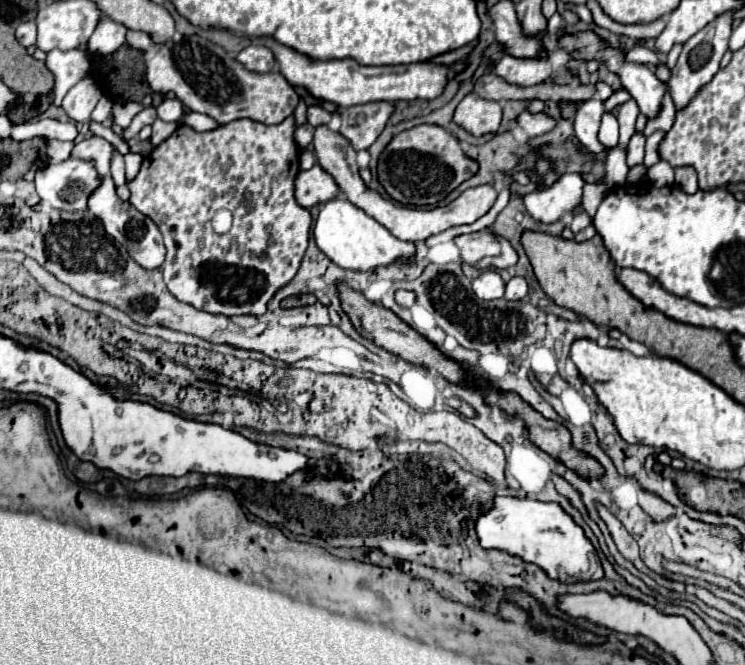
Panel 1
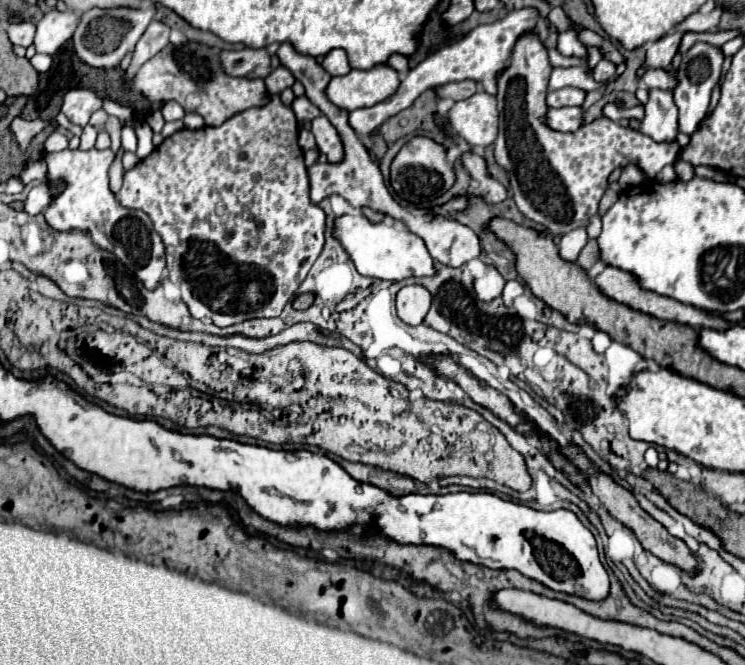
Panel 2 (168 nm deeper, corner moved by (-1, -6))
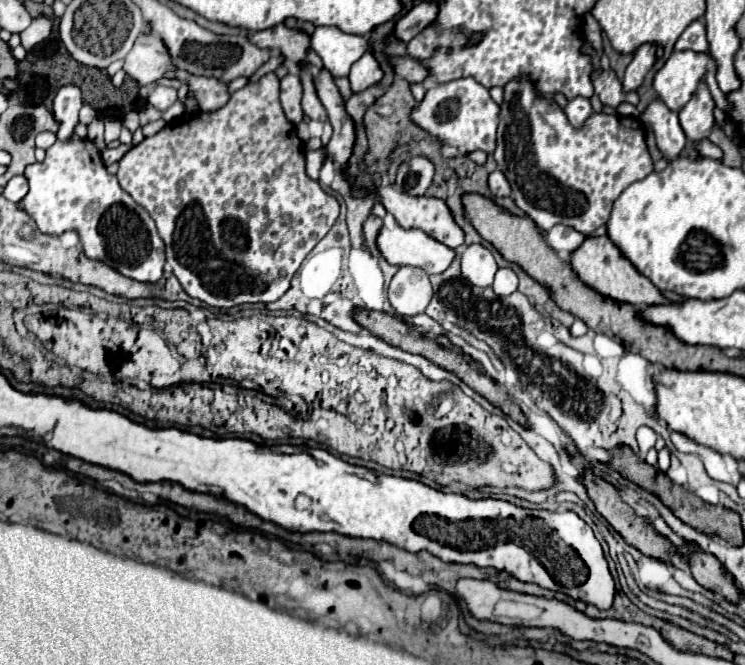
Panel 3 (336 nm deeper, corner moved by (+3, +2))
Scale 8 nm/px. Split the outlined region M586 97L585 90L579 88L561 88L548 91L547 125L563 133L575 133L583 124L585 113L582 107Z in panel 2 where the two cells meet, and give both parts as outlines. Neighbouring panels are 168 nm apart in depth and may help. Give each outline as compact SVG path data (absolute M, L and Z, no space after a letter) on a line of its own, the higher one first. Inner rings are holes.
M561 88L548 91L547 104L550 108L582 106L586 97L585 90L579 88Z
M582 106L550 108L548 107L547 125L563 133L575 133L583 124L585 111Z

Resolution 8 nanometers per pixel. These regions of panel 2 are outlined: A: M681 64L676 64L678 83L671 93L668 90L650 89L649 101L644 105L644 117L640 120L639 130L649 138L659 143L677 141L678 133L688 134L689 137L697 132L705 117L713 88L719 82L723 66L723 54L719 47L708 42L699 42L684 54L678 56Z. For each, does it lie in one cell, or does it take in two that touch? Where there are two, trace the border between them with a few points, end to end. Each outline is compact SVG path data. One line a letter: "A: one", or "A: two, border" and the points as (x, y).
A: two, border (672, 92), (674, 104), (677, 108), (677, 122), (680, 132)

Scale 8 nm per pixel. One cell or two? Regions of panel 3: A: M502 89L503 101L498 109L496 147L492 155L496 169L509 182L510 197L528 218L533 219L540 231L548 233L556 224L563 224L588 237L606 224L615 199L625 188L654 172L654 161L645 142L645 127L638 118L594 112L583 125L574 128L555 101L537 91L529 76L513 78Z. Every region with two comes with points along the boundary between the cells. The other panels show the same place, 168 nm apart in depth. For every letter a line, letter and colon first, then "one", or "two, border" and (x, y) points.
A: one

